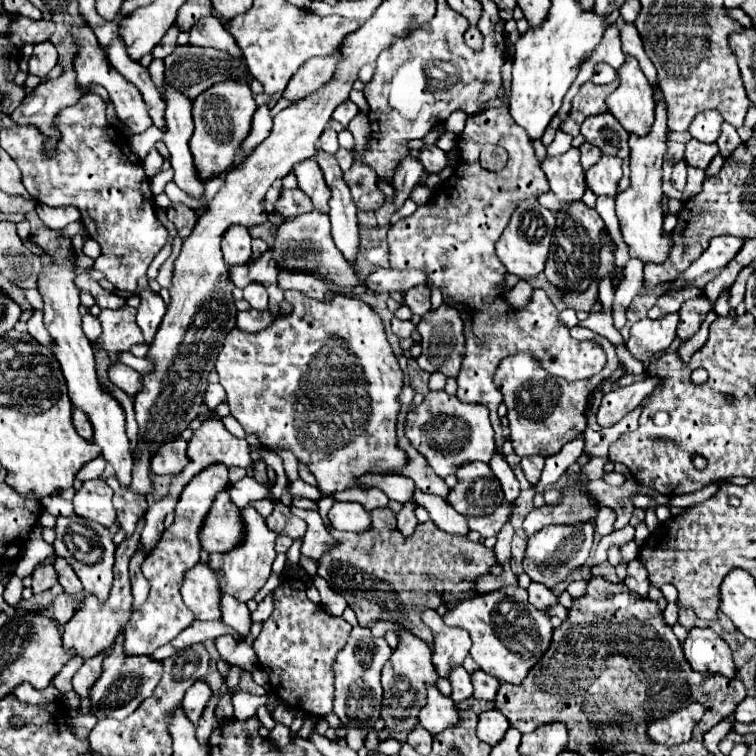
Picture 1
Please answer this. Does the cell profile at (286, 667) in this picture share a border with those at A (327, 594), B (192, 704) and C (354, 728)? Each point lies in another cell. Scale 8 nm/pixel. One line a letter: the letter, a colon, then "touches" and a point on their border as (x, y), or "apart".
A: touches (328, 612)
B: apart
C: touches (332, 668)

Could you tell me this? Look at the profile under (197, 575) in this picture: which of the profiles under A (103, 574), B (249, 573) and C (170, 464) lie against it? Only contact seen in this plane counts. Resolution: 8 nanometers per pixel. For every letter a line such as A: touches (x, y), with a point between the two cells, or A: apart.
A: apart
B: touches (218, 576)
C: apart

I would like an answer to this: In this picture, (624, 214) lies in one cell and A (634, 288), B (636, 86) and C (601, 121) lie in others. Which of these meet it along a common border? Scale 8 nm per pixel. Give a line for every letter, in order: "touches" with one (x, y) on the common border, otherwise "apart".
A: touches (638, 260)
B: touches (652, 123)
C: touches (629, 146)

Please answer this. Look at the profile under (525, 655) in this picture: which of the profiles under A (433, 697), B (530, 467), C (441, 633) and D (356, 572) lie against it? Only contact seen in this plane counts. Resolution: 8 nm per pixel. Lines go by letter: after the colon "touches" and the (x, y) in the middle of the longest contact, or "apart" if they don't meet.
A: apart
B: apart
C: touches (463, 629)
D: touches (468, 599)

